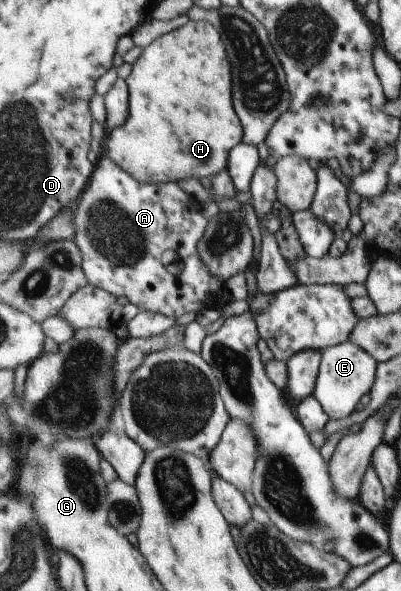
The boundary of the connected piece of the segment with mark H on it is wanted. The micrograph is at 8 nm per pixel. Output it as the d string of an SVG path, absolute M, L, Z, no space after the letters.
M190 20L186 25L174 29L160 39L156 39L152 45L143 48L141 56L132 64L131 74L126 79L129 85L130 117L122 127L109 132L106 139L107 147L103 154L112 157L114 163L118 163L124 171L142 183L180 182L188 178L211 179L216 173L226 170L232 150L244 142L244 126L240 121L239 112L234 109L234 103L232 103L232 75L230 75L232 71L230 71L230 61L226 57L226 47L222 41L226 43L222 33L212 23L205 20Z

